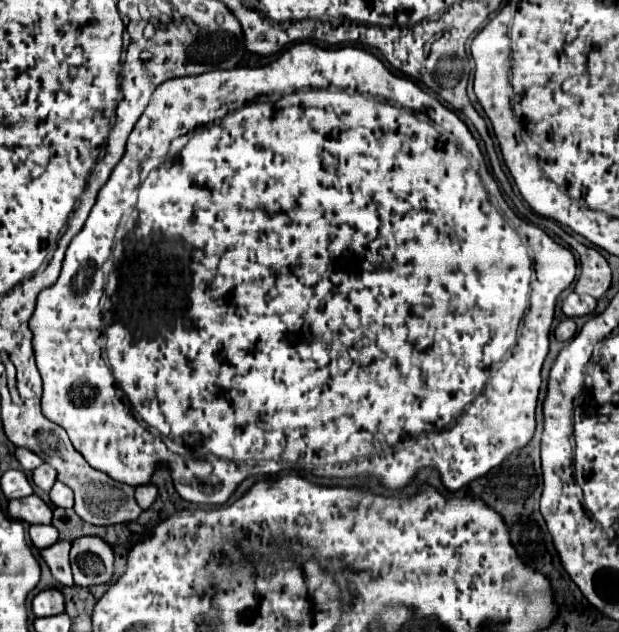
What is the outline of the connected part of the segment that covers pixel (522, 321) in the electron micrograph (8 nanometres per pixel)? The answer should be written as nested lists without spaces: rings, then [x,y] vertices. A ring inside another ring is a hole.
[[[298,42],[286,48],[284,54],[280,54],[280,58],[260,68],[239,65],[231,70],[214,70],[200,76],[166,80],[154,90],[150,104],[146,106],[144,114],[138,118],[134,130],[128,136],[122,159],[99,191],[98,200],[90,212],[90,218],[86,220],[82,232],[76,234],[74,240],[70,242],[58,282],[38,294],[36,308],[30,318],[30,330],[32,330],[36,366],[44,382],[42,412],[48,420],[62,426],[68,432],[74,448],[86,458],[86,462],[92,468],[106,472],[110,478],[122,484],[140,486],[150,482],[150,476],[156,472],[158,464],[166,464],[168,470],[172,472],[172,482],[176,492],[184,500],[196,502],[196,504],[220,506],[232,496],[236,486],[246,476],[276,474],[284,468],[304,470],[304,472],[312,472],[314,476],[334,476],[334,478],[376,476],[388,488],[402,488],[416,476],[416,472],[422,466],[432,466],[440,472],[442,482],[448,490],[452,492],[460,490],[472,480],[486,476],[494,466],[502,464],[510,452],[524,448],[532,440],[534,428],[536,428],[538,390],[542,384],[540,370],[548,354],[548,332],[554,318],[556,298],[560,296],[562,290],[566,290],[572,284],[576,276],[576,260],[572,252],[562,244],[554,242],[542,228],[534,224],[526,224],[518,220],[516,222],[516,226],[520,228],[520,234],[518,234],[518,228],[514,228],[514,224],[506,220],[506,212],[512,212],[512,210],[506,206],[506,202],[502,204],[502,200],[504,198],[500,188],[484,164],[478,142],[470,134],[468,126],[456,116],[456,112],[442,106],[436,96],[416,86],[416,82],[390,74],[390,70],[374,54],[362,48],[354,48],[354,45],[320,48],[308,42]],[[326,86],[350,88],[354,92],[332,90]],[[300,88],[310,88],[310,94],[308,94],[310,100],[286,100],[286,96],[280,96],[278,102],[272,104],[272,102],[262,102],[256,96],[258,92],[290,94]],[[444,128],[456,138],[458,144],[454,144],[454,140],[446,136]],[[186,134],[190,134],[186,148],[174,158],[166,158],[168,144],[174,138],[186,136]],[[152,152],[164,156],[164,162],[148,174],[144,184],[140,184],[135,206],[135,201],[131,203],[131,199],[122,198],[123,193],[128,194],[138,188],[140,160],[150,156]],[[188,196],[198,196],[198,202],[194,204],[194,200],[190,200]],[[133,207],[134,212],[130,218],[132,226],[128,226],[128,240],[118,240],[116,236],[116,242],[114,242],[120,216],[132,210]],[[112,242],[114,242],[114,252],[112,252],[114,268],[108,276],[108,286],[106,286],[108,306],[106,306],[104,320],[108,320],[106,322],[108,364],[114,374],[110,372],[110,368],[106,368],[106,362],[102,358],[102,348],[98,342],[105,329],[105,322],[100,314],[102,264],[110,256]],[[528,250],[532,250],[534,270],[536,270],[536,282],[532,282],[532,292],[530,292],[532,272],[530,272]],[[126,398],[130,400],[134,412],[132,408],[128,408]],[[134,414],[144,420],[140,422]]]

